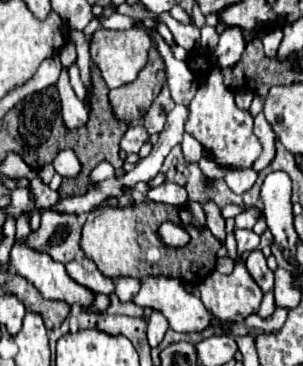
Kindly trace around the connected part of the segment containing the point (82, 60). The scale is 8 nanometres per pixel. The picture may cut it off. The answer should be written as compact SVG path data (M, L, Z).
M71 31L71 41L77 47L77 67L81 73L81 81L83 85L91 91L93 83L91 83L91 57L89 57L89 43L85 41L81 31Z

